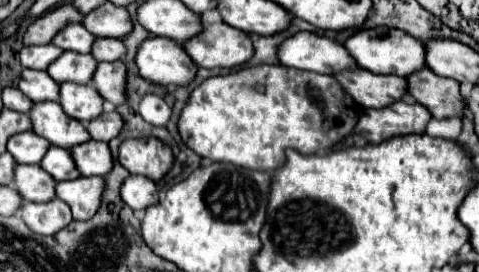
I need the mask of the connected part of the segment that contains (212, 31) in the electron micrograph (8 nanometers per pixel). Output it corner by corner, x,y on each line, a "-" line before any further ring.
223,22
205,24
203,34
189,38
183,46
191,60
203,68
235,68
255,52
249,34

